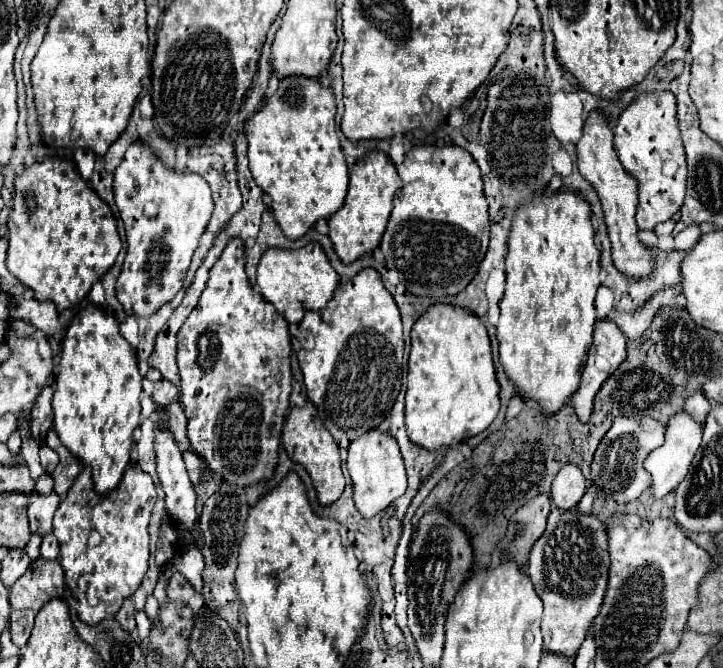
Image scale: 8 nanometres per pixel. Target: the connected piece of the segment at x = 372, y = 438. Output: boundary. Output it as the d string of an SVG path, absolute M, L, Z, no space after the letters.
M371 429L365 435L351 441L347 455L347 469L353 481L355 505L363 513L363 517L373 517L375 513L383 511L391 501L401 497L407 489L407 475L399 445L395 437L379 429Z

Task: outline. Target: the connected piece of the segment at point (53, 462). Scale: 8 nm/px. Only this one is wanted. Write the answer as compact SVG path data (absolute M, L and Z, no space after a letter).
M41 445L41 465L45 469L45 473L53 473L57 467L57 453L53 449L49 449L47 445Z

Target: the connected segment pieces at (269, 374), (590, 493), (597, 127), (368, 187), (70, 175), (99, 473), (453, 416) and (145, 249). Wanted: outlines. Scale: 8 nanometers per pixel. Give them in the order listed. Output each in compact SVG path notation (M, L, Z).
M233 237L209 271L207 287L199 305L177 333L177 365L181 375L181 403L187 415L191 447L205 457L207 465L225 481L251 485L269 479L279 457L279 435L291 395L291 335L289 323L265 301L245 273L245 247Z
M623 415L615 417L611 429L605 433L605 437L601 439L601 443L595 451L595 457L591 463L591 485L577 505L579 511L581 513L591 511L595 499L599 499L599 497L615 501L615 503L637 501L639 495L643 491L647 491L651 485L651 477L645 471L643 461L655 447L663 445L663 435L665 435L665 425L657 423L651 417L641 417L639 421L633 421Z
M591 111L583 125L583 135L577 141L577 165L579 173L593 183L597 189L603 213L605 213L605 225L609 229L611 239L611 251L613 251L613 263L619 271L631 277L643 277L649 275L653 269L651 255L647 253L647 247L637 237L637 223L635 223L635 211L637 211L637 179L623 169L623 165L617 159L617 153L613 149L613 125L607 121L607 115L601 111Z
M371 151L351 167L351 183L345 203L337 213L329 217L329 237L333 241L337 255L345 263L355 261L357 257L373 251L379 245L379 237L383 235L383 229L391 213L393 197L399 189L401 179L397 175L397 169L383 151Z
M45 157L43 161L37 161L35 165L23 169L21 173L15 175L15 193L13 193L13 211L11 211L11 217L7 221L7 229L9 234L9 251L7 251L7 269L29 289L33 289L35 293L35 299L39 301L53 301L55 307L61 311L77 305L93 287L95 281L99 281L107 271L109 267L115 263L119 251L121 251L121 237L119 237L119 231L117 231L117 219L113 215L113 211L109 209L107 203L103 203L101 197L95 195L95 191L91 189L91 185L79 175L77 167L73 161L67 161L67 159L57 159L57 157Z
M87 305L77 311L69 323L65 337L61 341L61 361L55 375L55 393L53 393L53 425L67 449L79 457L85 465L93 469L93 485L97 493L109 493L119 483L123 469L129 465L129 453L133 445L133 431L139 425L139 397L141 397L141 375L137 369L137 355L119 333L119 321L115 313L105 311L99 305Z
M433 303L413 325L413 331L411 331L411 353L409 353L409 375L407 375L407 393L405 393L405 425L407 425L407 433L409 433L409 439L429 451L437 449L437 447L443 447L443 445L451 445L453 439L457 441L463 441L463 439L469 439L473 435L479 435L483 433L491 423L493 419L497 417L499 413L499 383L497 383L497 375L495 375L495 365L493 365L493 355L491 355L491 341L489 341L489 335L487 335L487 327L485 323L471 311L463 309L463 307L455 307L455 305L449 305L449 303Z
M137 139L135 143L131 143L121 165L115 169L113 193L127 233L127 255L125 255L121 275L117 279L117 299L123 303L127 315L147 317L155 313L161 305L171 301L183 285L193 251L197 249L197 243L215 207L211 197L211 187L197 173L167 167L165 161L157 157L147 143Z

